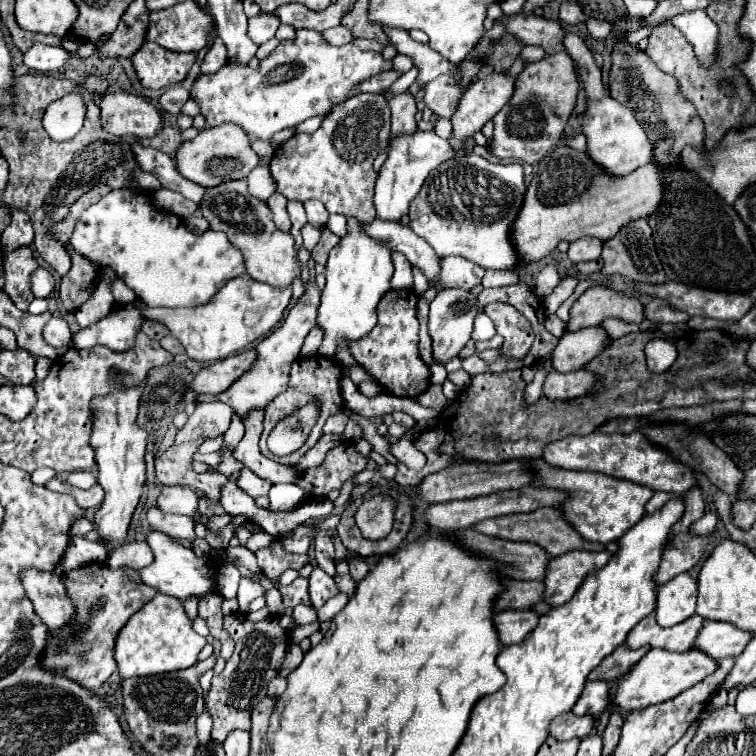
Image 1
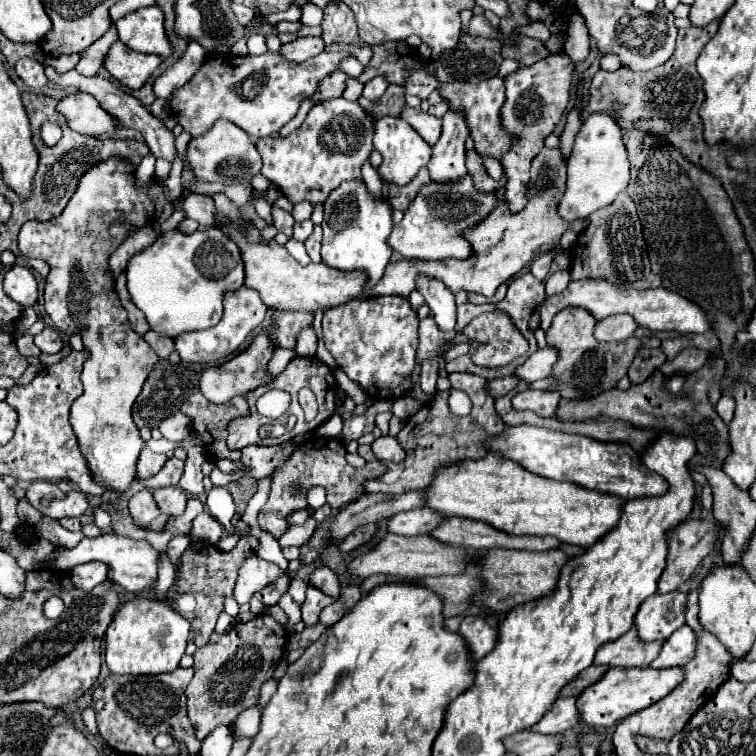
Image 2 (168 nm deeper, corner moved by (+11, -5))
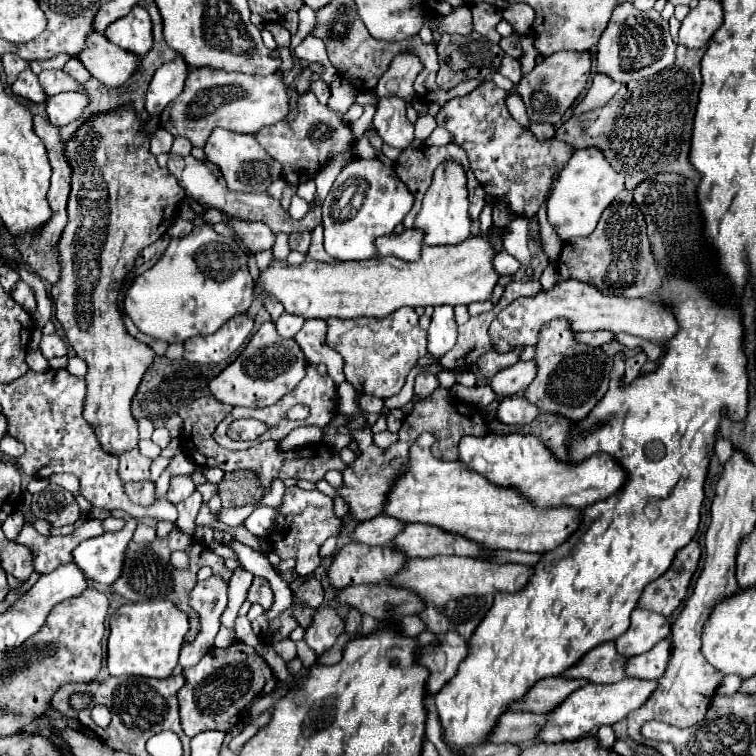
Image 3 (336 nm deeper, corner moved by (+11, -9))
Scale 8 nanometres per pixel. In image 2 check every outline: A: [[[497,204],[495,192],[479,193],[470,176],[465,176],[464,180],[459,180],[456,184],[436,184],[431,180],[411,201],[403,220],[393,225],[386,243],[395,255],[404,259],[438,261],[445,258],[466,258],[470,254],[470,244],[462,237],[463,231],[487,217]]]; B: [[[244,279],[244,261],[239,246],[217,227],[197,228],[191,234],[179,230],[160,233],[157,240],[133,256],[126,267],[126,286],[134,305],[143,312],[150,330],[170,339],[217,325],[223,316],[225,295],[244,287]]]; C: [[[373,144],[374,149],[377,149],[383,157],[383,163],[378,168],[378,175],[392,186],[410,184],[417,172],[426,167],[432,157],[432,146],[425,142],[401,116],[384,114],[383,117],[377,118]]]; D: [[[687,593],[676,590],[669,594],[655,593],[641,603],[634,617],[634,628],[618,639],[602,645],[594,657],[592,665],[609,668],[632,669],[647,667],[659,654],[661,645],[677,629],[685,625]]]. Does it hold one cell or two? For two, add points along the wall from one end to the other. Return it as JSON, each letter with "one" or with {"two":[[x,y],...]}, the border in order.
{"A":"one","B":"one","C":"one","D":{"two":[[635,628],[635,634],[640,640],[663,641]]}}

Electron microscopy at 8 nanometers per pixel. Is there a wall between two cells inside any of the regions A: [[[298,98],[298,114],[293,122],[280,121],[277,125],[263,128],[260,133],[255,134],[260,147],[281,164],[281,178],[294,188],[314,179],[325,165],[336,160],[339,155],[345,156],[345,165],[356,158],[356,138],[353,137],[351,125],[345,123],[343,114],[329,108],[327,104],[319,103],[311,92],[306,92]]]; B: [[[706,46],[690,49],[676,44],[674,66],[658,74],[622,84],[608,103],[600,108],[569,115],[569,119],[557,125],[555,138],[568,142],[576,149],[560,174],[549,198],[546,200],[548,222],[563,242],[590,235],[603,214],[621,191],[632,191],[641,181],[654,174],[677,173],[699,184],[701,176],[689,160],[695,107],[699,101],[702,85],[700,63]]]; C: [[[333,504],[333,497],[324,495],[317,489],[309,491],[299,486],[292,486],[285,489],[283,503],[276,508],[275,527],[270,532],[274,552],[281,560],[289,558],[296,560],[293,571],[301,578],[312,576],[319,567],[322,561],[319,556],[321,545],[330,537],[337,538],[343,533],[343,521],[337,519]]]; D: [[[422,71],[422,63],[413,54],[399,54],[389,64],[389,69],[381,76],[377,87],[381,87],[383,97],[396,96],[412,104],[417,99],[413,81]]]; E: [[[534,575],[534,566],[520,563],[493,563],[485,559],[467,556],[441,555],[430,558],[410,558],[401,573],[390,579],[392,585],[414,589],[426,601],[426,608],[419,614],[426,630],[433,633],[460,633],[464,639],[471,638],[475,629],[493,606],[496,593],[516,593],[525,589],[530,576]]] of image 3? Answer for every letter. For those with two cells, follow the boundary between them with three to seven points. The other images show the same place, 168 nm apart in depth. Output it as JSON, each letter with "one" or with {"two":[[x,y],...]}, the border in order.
{"A":"one","B":{"two":[[576,150],[597,147],[624,179],[626,189]]},"C":"one","D":"one","E":"one"}

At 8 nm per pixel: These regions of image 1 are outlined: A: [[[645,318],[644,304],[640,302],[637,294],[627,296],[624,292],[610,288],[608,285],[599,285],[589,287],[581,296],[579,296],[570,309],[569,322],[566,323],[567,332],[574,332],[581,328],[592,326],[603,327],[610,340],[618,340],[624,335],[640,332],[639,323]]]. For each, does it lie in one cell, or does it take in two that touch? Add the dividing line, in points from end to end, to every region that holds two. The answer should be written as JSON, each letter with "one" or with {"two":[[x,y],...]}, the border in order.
{"A":{"two":[[638,323],[609,316],[599,325]]}}

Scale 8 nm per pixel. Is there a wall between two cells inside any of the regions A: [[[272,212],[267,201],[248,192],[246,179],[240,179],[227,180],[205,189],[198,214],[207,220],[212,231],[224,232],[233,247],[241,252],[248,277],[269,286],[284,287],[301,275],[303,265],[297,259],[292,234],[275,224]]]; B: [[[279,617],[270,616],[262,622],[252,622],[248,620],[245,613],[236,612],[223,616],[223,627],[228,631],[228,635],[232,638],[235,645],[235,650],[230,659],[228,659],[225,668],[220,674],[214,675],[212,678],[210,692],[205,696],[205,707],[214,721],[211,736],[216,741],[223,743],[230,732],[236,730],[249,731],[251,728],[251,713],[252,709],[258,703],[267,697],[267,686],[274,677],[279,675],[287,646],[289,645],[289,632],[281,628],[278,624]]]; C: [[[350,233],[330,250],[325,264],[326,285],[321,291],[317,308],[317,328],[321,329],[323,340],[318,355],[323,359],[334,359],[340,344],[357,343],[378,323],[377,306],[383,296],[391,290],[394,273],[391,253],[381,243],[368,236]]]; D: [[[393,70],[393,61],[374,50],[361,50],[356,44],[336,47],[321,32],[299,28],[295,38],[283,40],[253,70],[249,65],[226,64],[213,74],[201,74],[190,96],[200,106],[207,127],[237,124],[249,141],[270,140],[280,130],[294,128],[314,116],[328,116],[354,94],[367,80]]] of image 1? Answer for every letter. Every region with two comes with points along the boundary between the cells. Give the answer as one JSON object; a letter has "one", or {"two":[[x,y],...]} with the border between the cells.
{"A":"one","B":"one","C":"one","D":"one"}

